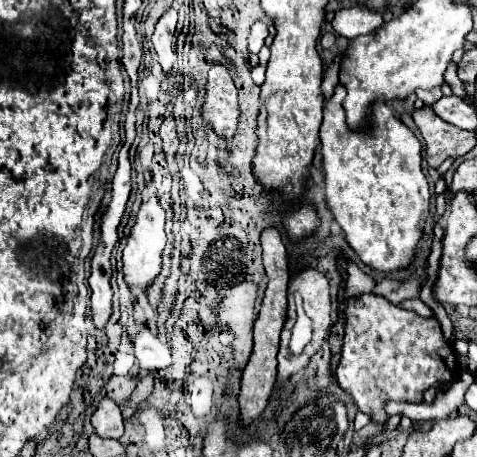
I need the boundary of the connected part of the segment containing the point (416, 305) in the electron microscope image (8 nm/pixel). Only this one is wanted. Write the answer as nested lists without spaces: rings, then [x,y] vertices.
[[[412,298],[412,300],[406,300],[406,302],[402,302],[400,304],[400,308],[404,308],[404,310],[412,310],[412,312],[416,312],[418,316],[422,316],[422,318],[428,318],[432,312],[430,312],[430,308],[420,300],[420,298]]]

